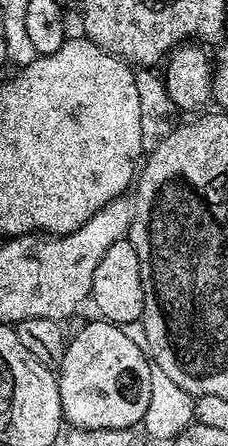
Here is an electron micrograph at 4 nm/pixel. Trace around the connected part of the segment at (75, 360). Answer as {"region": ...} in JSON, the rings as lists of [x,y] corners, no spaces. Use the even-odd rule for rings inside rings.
{"region":[[[87,322],[80,329],[68,339],[57,374],[64,421],[79,430],[127,430],[141,424],[151,397],[150,359],[114,323]]]}

